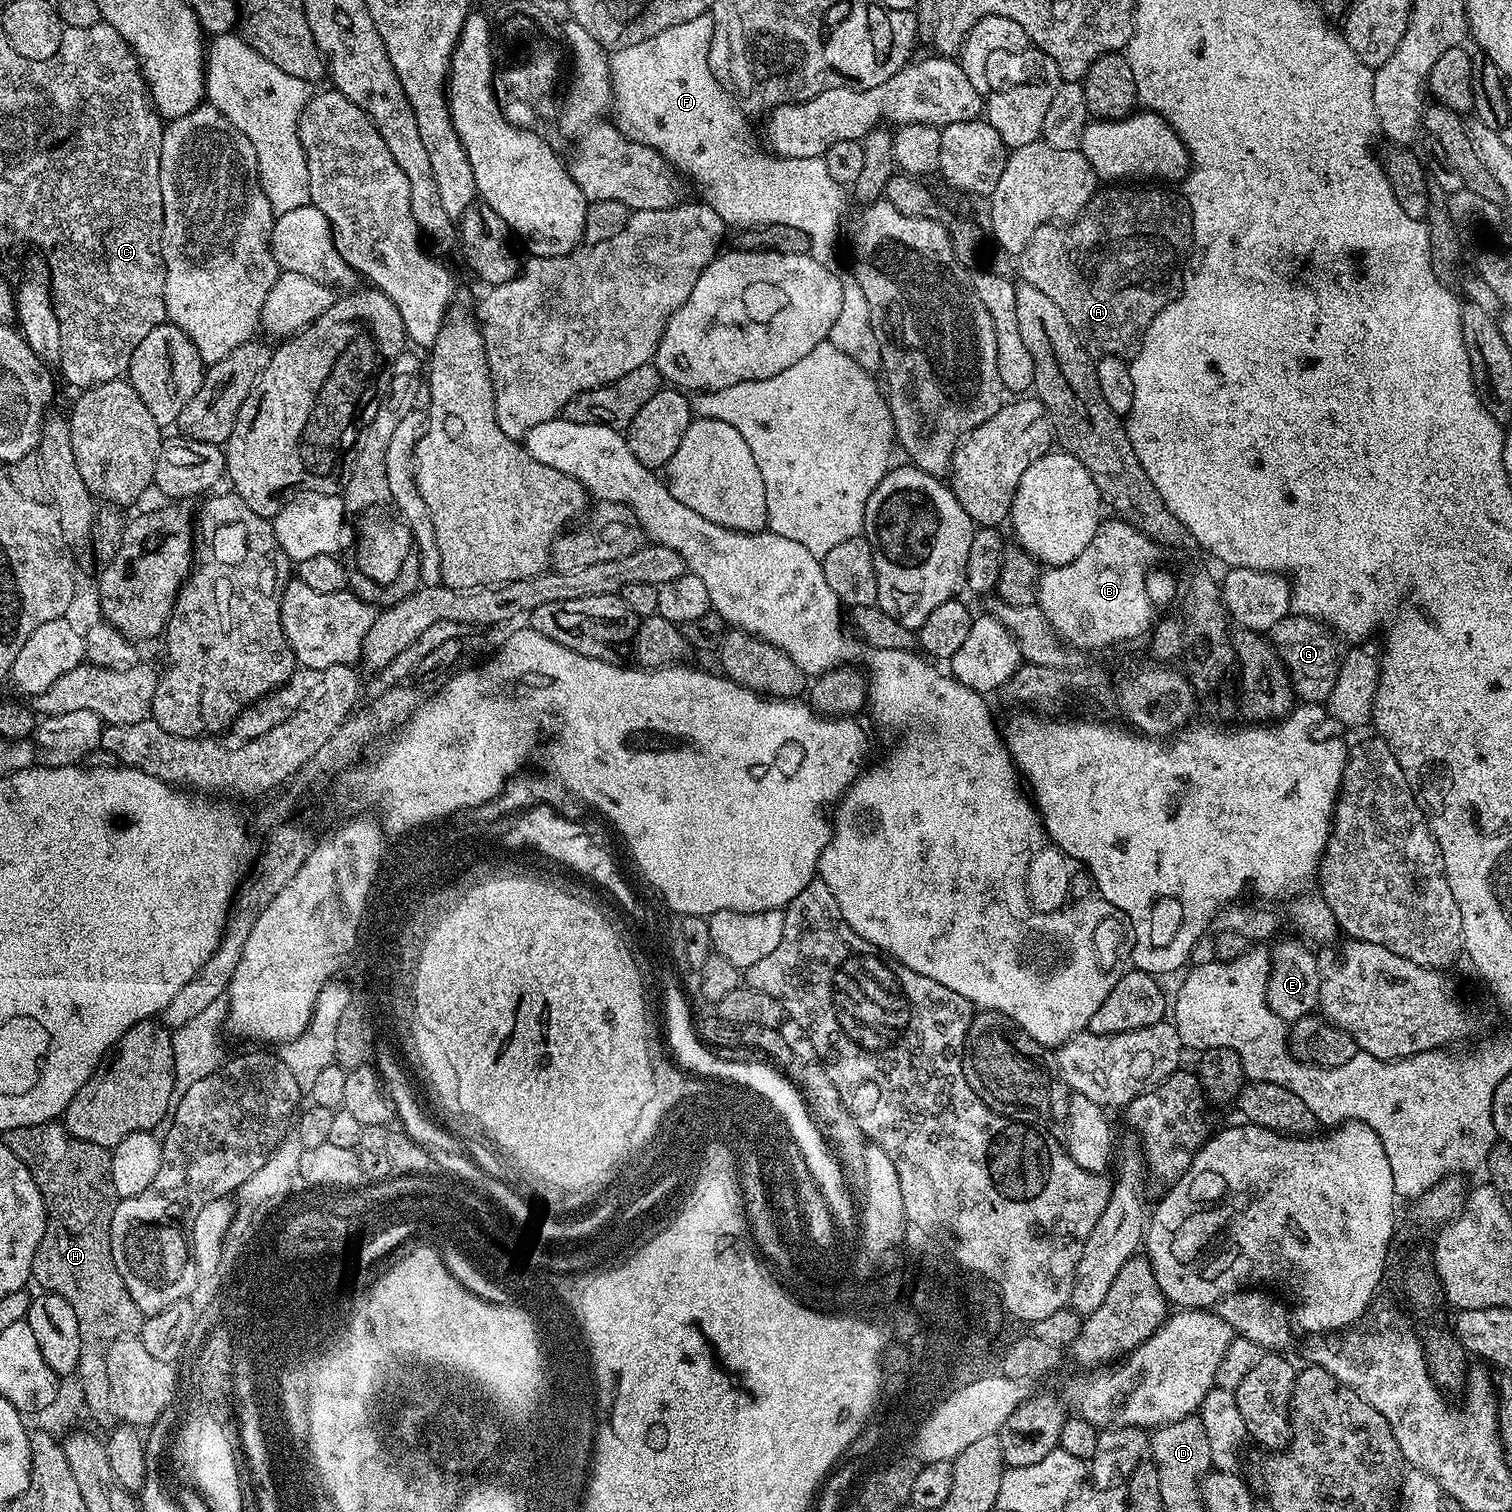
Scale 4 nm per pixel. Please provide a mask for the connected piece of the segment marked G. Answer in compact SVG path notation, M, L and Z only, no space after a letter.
M1289 614L1283 616L1278 622L1274 622L1270 639L1272 648L1279 654L1281 662L1286 666L1295 699L1310 704L1327 701L1330 690L1334 688L1334 678L1338 678L1340 669L1338 652L1336 656L1337 641L1333 633L1319 620Z

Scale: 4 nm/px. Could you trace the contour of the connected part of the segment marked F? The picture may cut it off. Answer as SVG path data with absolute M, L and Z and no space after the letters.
M705 14L690 18L690 22L670 26L654 34L654 38L646 38L646 42L634 42L634 46L615 49L608 57L608 77L612 80L610 108L613 113L616 111L616 127L634 142L650 146L662 154L665 162L672 165L681 177L692 179L704 195L701 196L703 203L710 205L729 229L761 228L771 224L794 226L794 230L802 230L802 234L810 238L811 255L831 272L839 273L840 256L836 253L836 243L840 234L842 238L840 215L844 212L845 189L830 178L823 156L786 158L767 150L759 152L748 141L744 113L710 70L711 41L712 18Z

